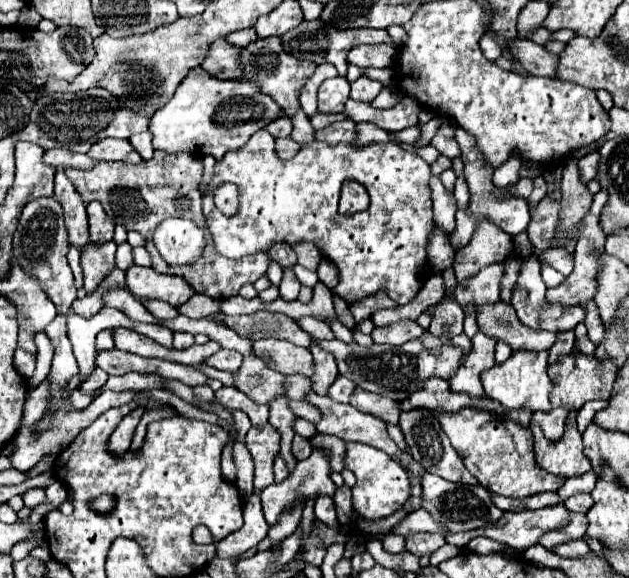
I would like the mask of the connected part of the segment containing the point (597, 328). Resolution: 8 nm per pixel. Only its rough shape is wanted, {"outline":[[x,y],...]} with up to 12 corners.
{"outline":[[594,300],[580,306],[586,310],[584,324],[594,344],[604,336],[604,324]]}

